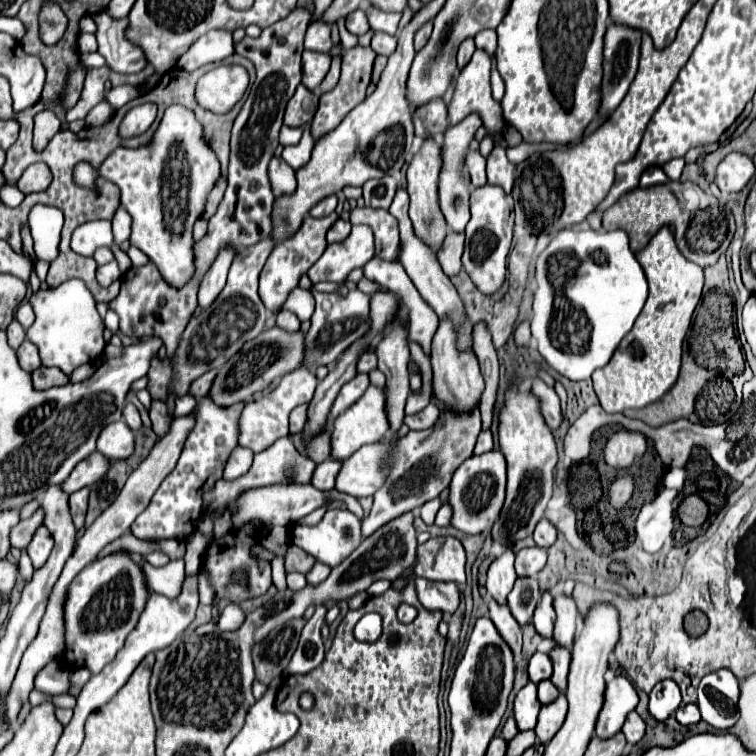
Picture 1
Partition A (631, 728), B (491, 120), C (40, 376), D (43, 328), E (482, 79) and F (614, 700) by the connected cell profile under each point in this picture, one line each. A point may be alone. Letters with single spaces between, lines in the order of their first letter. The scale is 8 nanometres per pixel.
A
B E
C
D
F

